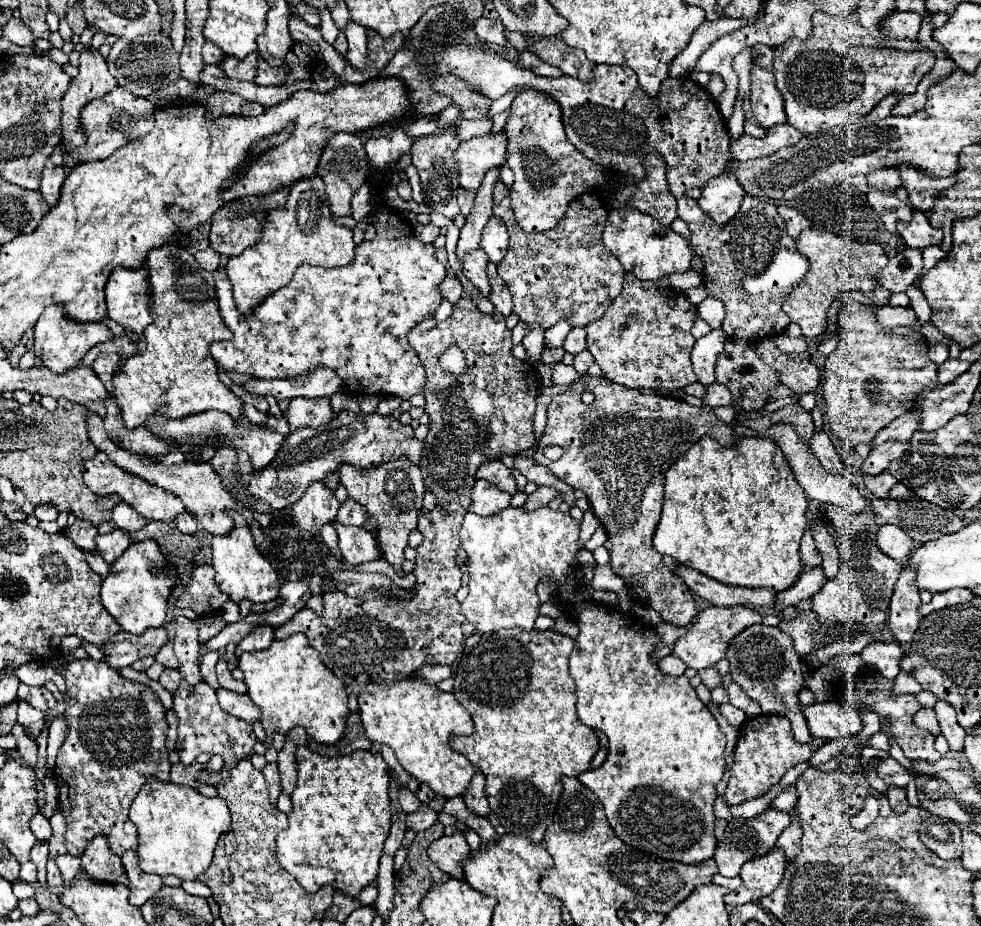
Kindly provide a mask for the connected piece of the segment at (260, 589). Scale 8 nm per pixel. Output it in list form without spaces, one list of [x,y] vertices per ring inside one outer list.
[[[227,512],[235,520],[235,528],[229,536],[213,536],[213,568],[215,568],[215,582],[219,588],[229,594],[229,598],[239,604],[241,600],[251,600],[253,604],[267,604],[279,598],[279,576],[275,568],[259,556],[259,550],[253,544],[253,534],[239,512]]]

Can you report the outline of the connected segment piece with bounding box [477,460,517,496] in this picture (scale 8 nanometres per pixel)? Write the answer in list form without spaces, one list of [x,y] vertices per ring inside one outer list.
[[[493,460],[493,462],[485,462],[479,466],[477,470],[477,478],[483,478],[491,484],[495,484],[499,490],[507,492],[507,494],[517,494],[517,482],[515,476],[511,474],[511,470],[501,462],[501,460]]]

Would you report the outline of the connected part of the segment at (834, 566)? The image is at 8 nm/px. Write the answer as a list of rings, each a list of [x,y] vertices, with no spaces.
[[[813,522],[811,524],[813,528],[813,534],[815,534],[815,542],[817,542],[817,548],[823,556],[823,570],[825,570],[825,576],[831,580],[839,574],[839,554],[837,554],[837,548],[835,548],[835,542],[827,530],[827,526],[823,522]]]

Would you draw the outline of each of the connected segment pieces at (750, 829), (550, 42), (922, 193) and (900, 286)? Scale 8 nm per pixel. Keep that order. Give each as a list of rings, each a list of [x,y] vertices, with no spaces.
[[[769,806],[763,814],[759,814],[757,818],[749,818],[749,820],[743,820],[743,818],[731,818],[729,824],[727,824],[727,830],[725,830],[725,836],[723,840],[717,844],[717,850],[715,850],[715,856],[713,860],[717,862],[717,868],[719,868],[719,874],[723,876],[737,876],[741,866],[753,858],[759,858],[759,856],[765,856],[767,852],[771,852],[775,848],[775,842],[779,838],[779,832],[783,832],[783,828],[787,828],[791,824],[789,820],[789,812],[781,812],[773,806]]]
[[[537,38],[531,44],[531,52],[539,54],[539,58],[551,66],[557,66],[563,74],[579,78],[579,80],[591,80],[595,64],[585,58],[583,50],[571,48],[561,38]]]
[[[901,166],[899,168],[903,188],[909,192],[909,200],[915,210],[929,212],[935,206],[935,198],[943,194],[943,190],[951,188],[955,184],[955,176],[951,178],[925,178],[919,176],[919,170]]]
[[[905,248],[877,272],[877,282],[889,292],[905,292],[923,274],[921,250]]]

